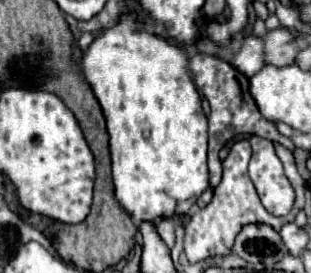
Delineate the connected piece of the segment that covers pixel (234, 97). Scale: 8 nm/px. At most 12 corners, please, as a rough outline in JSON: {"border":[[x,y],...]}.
{"border":[[216,56],[190,60],[210,102],[210,186],[222,178],[218,150],[256,134],[294,150],[258,112],[248,78]]}

